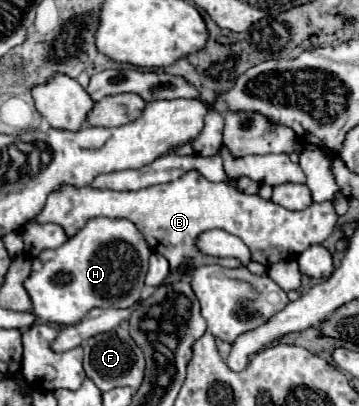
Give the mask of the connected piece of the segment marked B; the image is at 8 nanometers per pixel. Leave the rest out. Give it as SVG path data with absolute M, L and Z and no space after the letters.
M190 171L178 181L152 185L140 191L102 191L90 185L60 185L60 189L48 195L44 209L30 223L56 223L66 231L68 237L72 237L92 217L132 221L144 235L148 247L164 255L172 267L182 265L186 257L194 257L194 269L210 263L218 263L222 267L240 267L238 259L204 255L196 245L198 235L204 231L224 229L230 235L240 237L250 249L252 259L268 267L276 261L296 259L306 247L326 241L338 219L332 205L312 203L304 211L290 211L274 205L272 201L264 201L258 195L238 193L232 183L212 183L200 173Z

